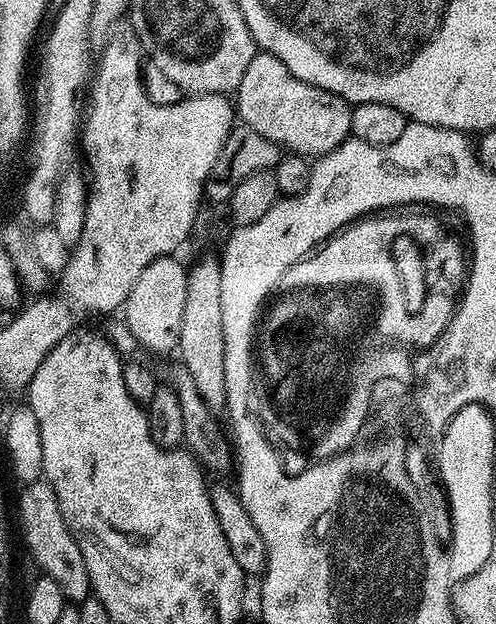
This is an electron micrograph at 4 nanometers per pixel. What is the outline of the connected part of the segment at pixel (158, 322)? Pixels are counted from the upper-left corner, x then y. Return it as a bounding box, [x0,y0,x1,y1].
[121,255,188,355]

